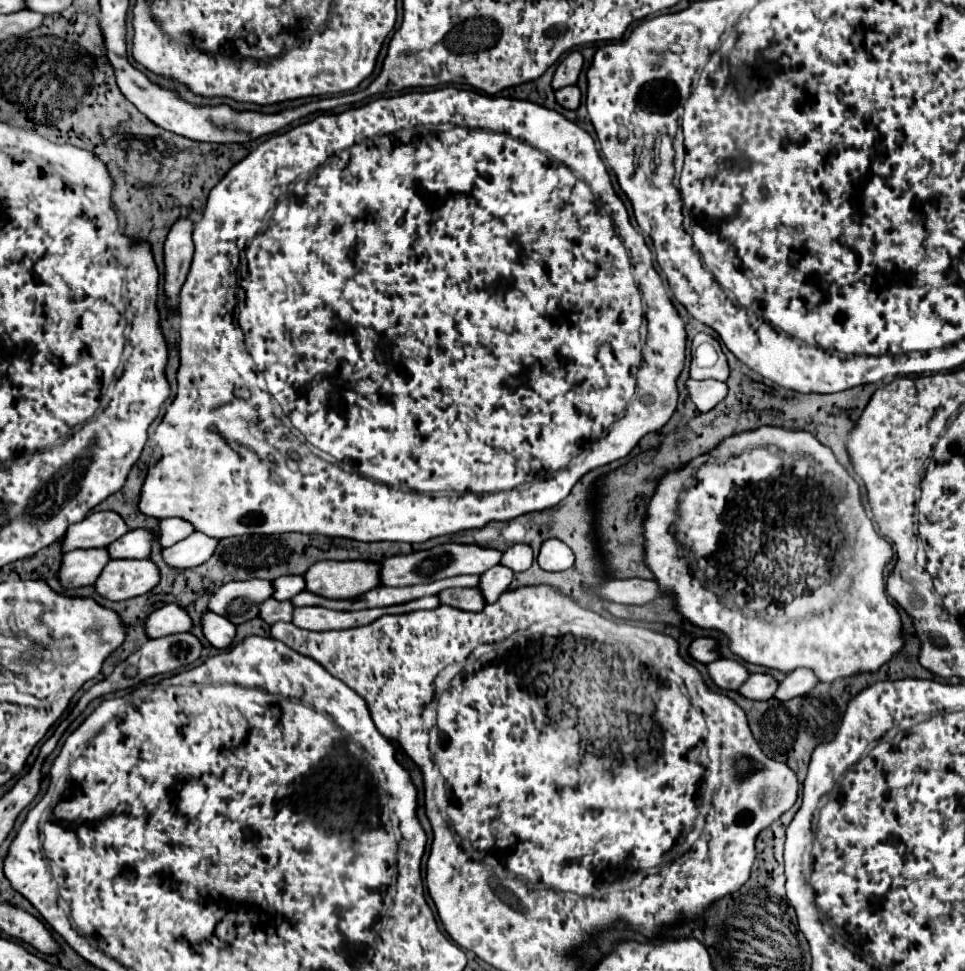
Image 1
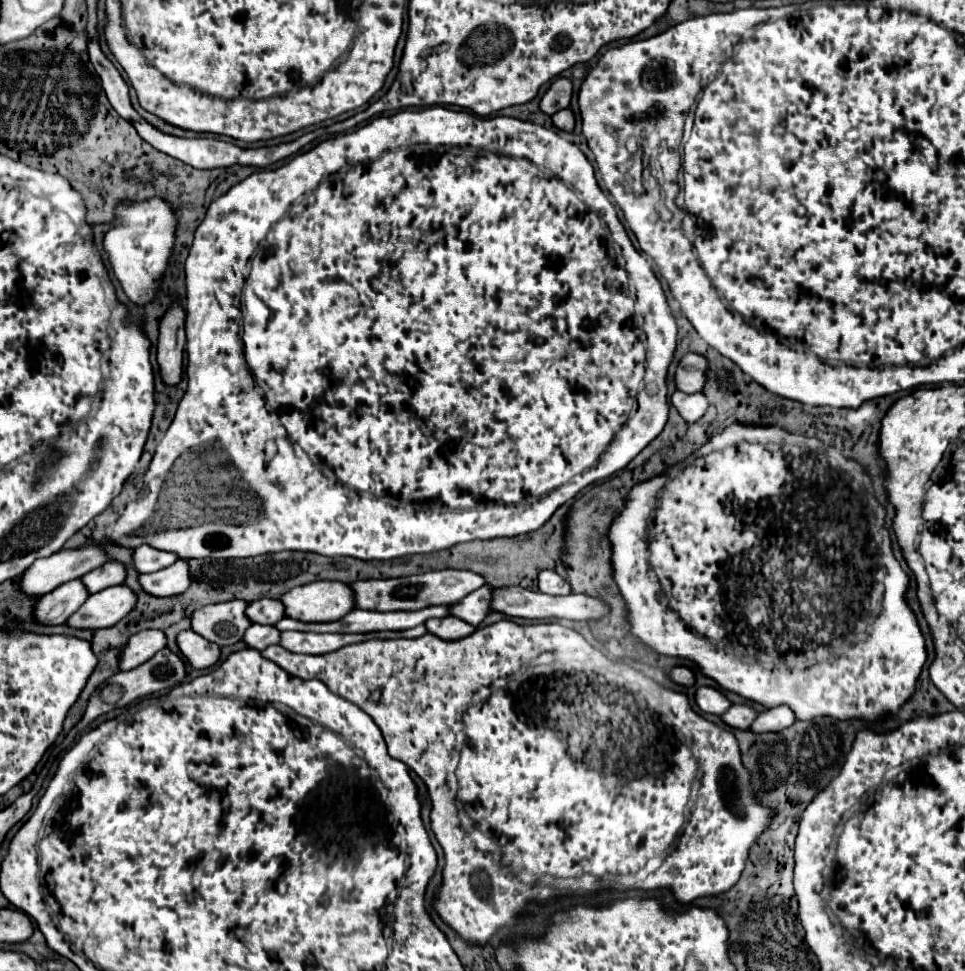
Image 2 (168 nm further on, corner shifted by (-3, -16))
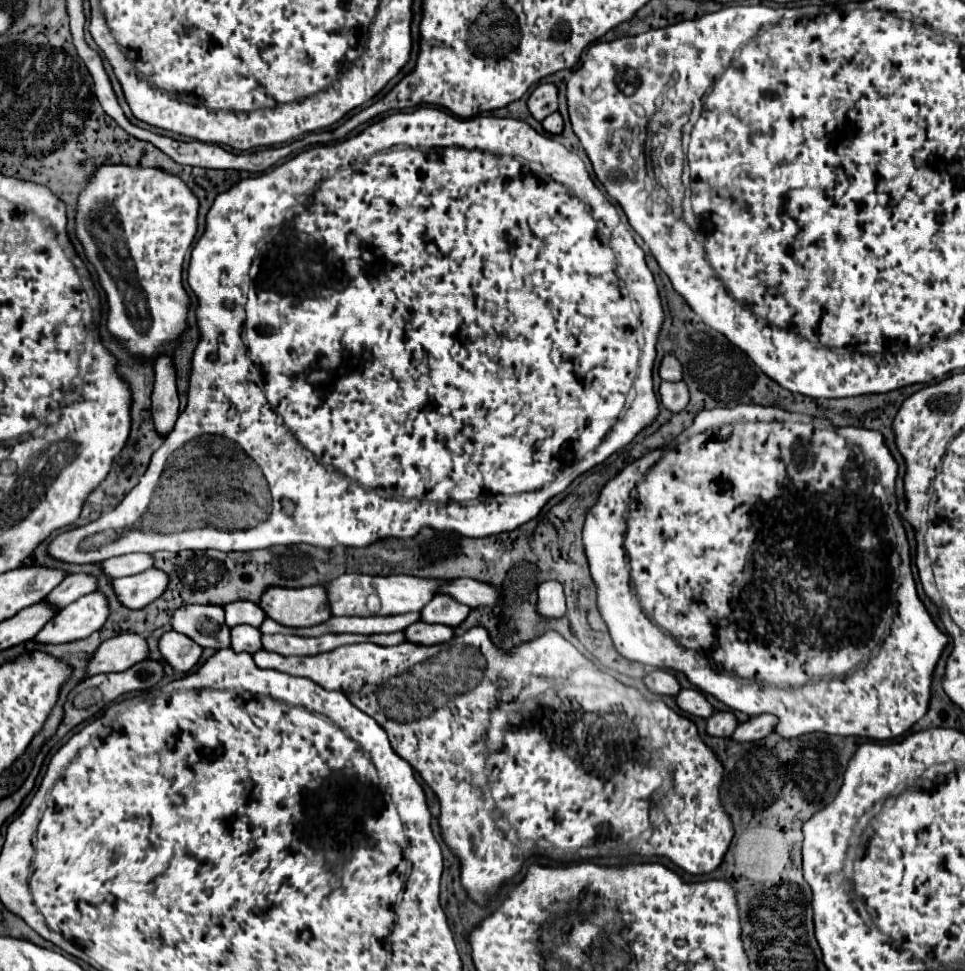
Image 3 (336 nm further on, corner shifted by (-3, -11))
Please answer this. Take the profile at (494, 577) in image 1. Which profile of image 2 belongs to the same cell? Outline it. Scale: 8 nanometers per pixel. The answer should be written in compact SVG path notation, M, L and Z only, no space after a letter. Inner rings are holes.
M486 584L476 592L470 592L470 596L464 596L460 602L450 604L450 614L454 618L466 620L472 626L478 626L490 612L490 594L492 594L492 586Z

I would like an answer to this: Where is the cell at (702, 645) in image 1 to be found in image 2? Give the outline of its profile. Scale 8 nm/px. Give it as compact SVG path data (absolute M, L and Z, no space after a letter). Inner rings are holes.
M678 666L678 668L674 668L670 672L670 680L674 684L680 684L680 686L686 686L688 688L688 686L694 684L694 672L690 668L686 668L686 666Z

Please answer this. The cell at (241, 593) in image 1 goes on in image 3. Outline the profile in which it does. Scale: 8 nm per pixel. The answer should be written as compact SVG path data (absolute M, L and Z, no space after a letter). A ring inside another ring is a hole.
M186 605L172 617L172 629L188 635L202 647L226 649L230 647L230 627L224 621L220 605Z

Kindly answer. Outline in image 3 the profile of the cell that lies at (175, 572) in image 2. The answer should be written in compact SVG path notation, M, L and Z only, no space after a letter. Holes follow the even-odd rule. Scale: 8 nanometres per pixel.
M150 569L138 575L114 579L114 589L118 599L130 609L142 609L154 599L158 599L170 583L170 575L160 569Z

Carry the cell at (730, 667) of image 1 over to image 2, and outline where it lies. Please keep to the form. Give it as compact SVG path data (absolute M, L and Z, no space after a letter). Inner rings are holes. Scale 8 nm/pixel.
M710 686L698 688L694 700L696 700L696 706L698 706L702 712L714 714L714 716L722 716L722 714L730 708L728 698L726 698L722 692L718 692L718 690L710 688Z

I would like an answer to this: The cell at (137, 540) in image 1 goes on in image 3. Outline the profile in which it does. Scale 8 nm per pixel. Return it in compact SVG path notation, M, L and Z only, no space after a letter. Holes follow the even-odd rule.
M74 573L74 575L68 575L46 599L56 609L64 609L66 605L74 603L82 595L92 593L96 589L98 589L98 577L88 575L88 573Z

